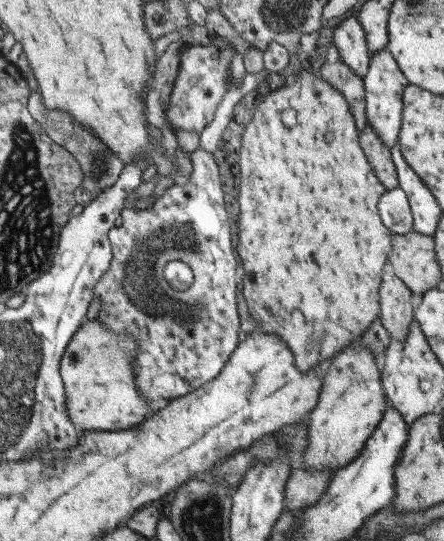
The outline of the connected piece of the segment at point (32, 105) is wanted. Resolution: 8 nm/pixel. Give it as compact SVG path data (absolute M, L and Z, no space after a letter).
M39 90L31 91L28 100L28 110L31 116L41 124L48 136L58 145L66 148L79 161L79 167L81 167L85 178L83 178L83 184L74 192L73 197L75 198L76 204L81 204L84 207L87 206L100 192L111 188L115 184L115 181L119 178L119 174L121 174L124 168L124 164L121 162L121 158L113 155L111 148L105 142L101 142L89 130L75 128L71 114L63 112L63 110L49 110L43 104Z

